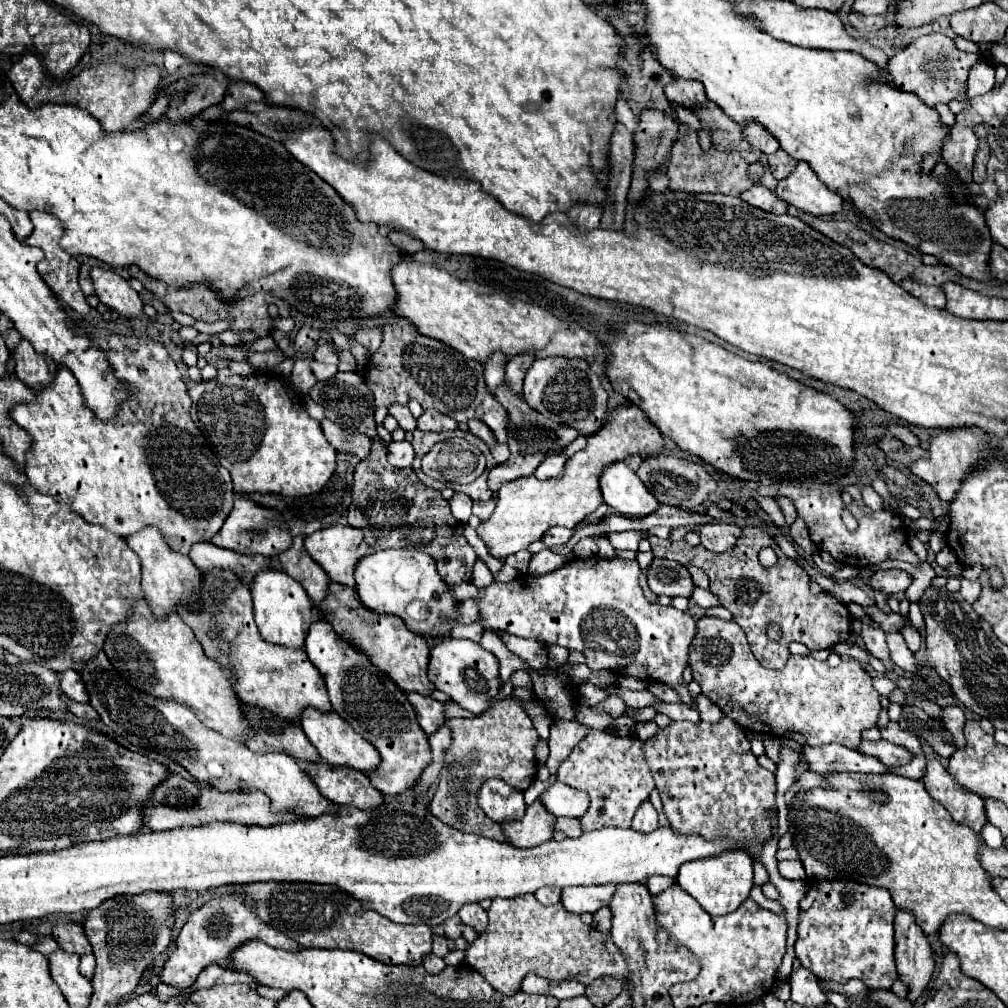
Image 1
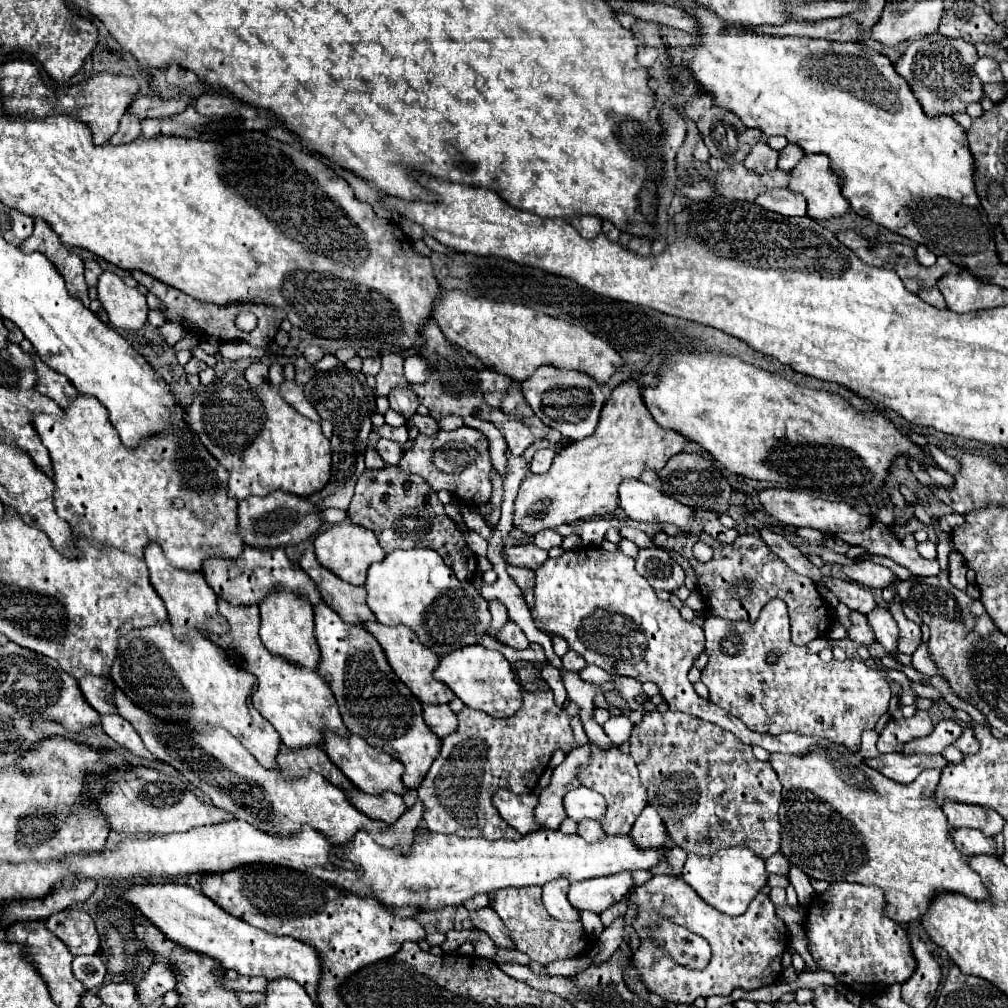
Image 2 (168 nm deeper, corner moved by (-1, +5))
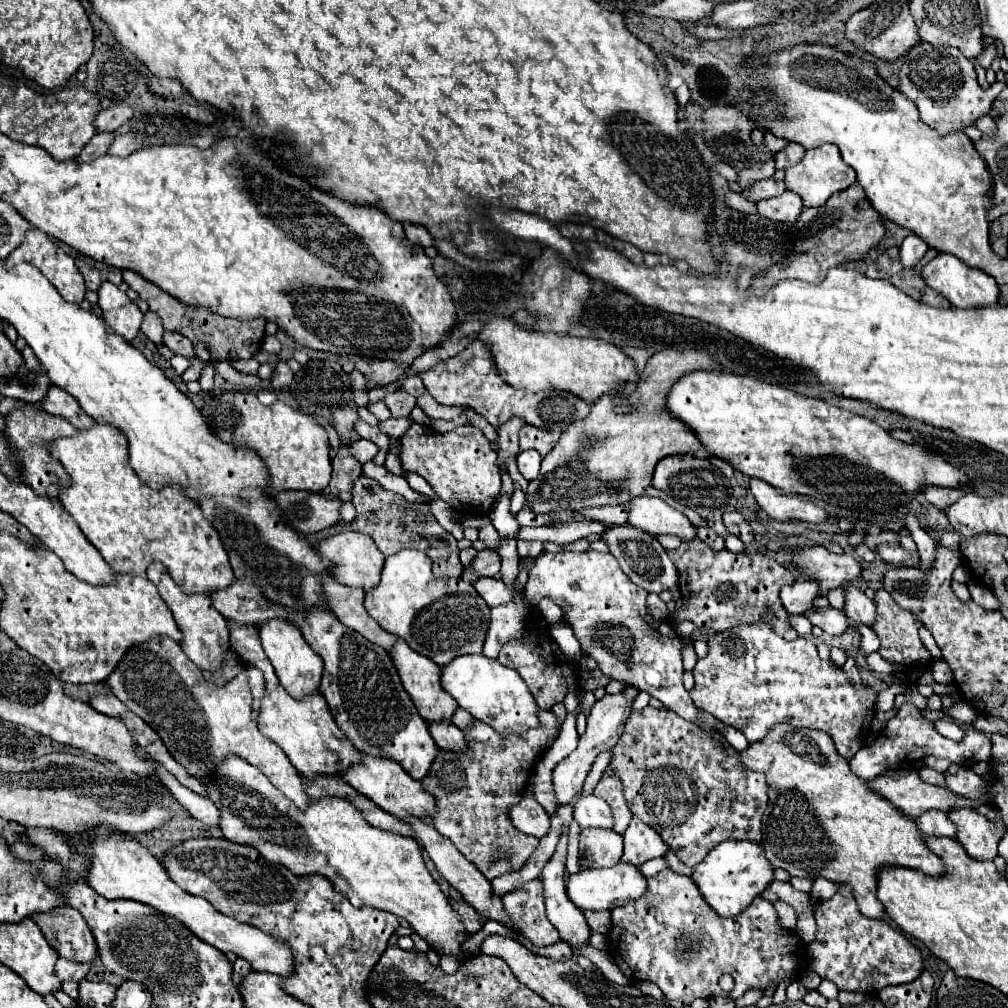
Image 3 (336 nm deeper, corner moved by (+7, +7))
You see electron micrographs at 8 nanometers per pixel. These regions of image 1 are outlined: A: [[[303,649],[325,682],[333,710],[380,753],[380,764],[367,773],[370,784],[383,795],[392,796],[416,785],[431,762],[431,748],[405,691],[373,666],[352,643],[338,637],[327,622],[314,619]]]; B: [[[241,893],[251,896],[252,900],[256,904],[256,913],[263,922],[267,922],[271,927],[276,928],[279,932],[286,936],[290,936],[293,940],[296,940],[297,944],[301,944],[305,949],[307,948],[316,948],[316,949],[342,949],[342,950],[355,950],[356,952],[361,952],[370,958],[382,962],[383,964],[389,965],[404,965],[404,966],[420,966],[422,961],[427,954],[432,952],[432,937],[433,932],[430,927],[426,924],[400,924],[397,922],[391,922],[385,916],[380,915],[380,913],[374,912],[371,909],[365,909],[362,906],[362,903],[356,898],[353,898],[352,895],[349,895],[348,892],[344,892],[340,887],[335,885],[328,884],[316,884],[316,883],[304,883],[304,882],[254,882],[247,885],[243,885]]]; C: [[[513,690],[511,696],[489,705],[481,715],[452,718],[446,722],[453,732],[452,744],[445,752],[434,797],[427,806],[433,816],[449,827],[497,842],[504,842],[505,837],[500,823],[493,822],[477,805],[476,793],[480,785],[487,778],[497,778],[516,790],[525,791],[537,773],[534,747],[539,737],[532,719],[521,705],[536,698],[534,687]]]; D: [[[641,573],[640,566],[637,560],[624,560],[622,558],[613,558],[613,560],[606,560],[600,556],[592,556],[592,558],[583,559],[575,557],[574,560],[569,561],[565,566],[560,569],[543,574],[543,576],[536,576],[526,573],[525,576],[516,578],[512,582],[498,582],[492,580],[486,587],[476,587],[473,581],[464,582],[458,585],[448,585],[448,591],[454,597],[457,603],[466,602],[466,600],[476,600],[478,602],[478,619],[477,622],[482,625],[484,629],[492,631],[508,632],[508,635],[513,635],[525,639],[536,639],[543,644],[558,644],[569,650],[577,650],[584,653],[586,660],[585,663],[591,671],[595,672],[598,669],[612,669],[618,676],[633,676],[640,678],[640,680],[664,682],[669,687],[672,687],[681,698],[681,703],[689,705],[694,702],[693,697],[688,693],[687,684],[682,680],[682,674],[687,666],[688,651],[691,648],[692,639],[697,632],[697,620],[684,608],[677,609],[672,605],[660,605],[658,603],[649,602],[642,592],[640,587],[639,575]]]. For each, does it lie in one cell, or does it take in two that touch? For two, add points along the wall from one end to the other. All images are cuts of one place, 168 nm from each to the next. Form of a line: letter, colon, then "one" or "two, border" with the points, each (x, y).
A: one
B: one
C: one
D: one

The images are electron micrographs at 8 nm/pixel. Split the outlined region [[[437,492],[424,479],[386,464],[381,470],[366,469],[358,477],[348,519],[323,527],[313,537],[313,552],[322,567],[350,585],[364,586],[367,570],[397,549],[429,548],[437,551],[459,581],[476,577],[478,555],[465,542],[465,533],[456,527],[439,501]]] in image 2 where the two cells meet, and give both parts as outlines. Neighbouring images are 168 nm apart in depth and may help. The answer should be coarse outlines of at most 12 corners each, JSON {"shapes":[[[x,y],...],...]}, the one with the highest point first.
{"shapes":[[[358,477],[348,520],[386,554],[437,551],[459,581],[478,555],[424,479]],[[348,519],[313,537],[319,564],[364,586],[386,557],[373,531]]]}

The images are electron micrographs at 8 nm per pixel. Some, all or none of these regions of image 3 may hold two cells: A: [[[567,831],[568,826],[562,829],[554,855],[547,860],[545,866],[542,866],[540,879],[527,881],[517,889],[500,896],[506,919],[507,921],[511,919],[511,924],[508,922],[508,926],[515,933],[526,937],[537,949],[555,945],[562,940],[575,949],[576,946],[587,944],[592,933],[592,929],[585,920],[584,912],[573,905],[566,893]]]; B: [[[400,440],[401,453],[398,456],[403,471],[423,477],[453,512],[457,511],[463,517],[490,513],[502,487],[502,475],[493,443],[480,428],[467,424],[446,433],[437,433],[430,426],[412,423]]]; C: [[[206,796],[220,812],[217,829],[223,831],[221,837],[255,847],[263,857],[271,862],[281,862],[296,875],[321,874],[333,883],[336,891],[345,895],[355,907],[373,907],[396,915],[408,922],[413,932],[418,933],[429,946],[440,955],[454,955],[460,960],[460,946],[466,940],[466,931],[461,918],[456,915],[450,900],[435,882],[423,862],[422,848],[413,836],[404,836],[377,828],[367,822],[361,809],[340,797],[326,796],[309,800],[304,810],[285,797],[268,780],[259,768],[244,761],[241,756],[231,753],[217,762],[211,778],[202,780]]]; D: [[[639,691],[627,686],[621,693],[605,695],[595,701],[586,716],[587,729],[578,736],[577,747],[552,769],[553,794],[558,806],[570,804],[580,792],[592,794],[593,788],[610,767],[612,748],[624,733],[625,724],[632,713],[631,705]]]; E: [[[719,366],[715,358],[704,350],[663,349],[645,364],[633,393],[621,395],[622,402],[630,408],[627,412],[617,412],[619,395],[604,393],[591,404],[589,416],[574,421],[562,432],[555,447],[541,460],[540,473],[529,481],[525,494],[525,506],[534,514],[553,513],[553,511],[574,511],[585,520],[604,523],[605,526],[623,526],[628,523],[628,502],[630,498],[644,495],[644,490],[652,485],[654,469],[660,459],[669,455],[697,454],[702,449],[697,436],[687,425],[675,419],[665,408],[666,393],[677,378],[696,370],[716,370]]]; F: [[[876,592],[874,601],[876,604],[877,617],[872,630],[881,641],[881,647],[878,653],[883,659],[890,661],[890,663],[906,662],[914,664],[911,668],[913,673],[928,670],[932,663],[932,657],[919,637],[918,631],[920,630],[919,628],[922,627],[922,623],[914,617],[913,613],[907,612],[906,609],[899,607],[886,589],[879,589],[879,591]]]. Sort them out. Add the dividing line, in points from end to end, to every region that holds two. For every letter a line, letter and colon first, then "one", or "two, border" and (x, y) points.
A: two, border (540, 879), (545, 916), (556, 929), (561, 940)
B: one
C: one
D: two, border (611, 750), (603, 750), (593, 759), (583, 781), (582, 791)
E: two, border (627, 504), (593, 506), (577, 512)
F: one

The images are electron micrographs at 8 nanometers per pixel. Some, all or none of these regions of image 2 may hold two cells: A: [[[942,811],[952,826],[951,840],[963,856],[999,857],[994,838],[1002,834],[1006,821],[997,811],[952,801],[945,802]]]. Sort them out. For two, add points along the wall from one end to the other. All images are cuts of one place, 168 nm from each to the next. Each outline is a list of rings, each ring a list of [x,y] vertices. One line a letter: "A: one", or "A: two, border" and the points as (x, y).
A: two, border (952, 827), (977, 828), (993, 838)

